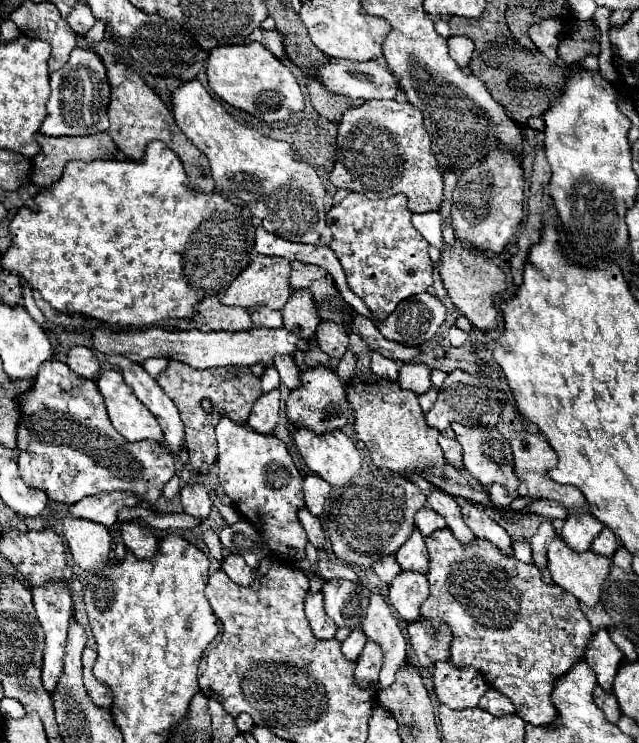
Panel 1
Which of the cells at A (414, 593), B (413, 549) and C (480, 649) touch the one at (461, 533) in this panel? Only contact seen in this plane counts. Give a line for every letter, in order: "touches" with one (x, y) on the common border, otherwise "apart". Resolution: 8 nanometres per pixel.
A: apart
B: apart
C: touches (457, 539)

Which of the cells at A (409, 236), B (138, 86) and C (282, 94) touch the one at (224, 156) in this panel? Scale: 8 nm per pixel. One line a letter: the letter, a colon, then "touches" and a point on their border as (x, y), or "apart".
A: touches (328, 225)
B: touches (195, 146)
C: touches (217, 97)

